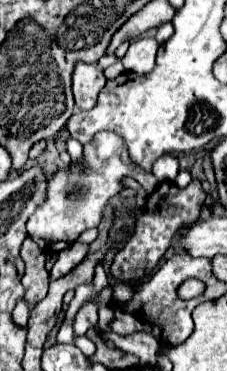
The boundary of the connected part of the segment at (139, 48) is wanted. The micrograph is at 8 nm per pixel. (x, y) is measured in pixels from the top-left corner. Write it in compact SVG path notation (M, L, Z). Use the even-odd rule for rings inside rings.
M136 39L134 43L130 43L130 49L126 53L126 57L122 59L124 69L132 71L132 73L148 73L152 71L154 59L156 59L156 51L158 51L158 41L156 39Z

